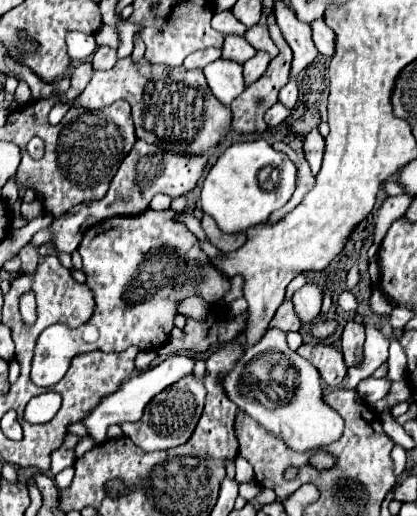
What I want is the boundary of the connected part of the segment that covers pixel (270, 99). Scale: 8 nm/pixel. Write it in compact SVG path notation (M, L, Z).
M269 19L269 33L271 33L273 43L275 43L277 49L279 49L277 57L271 60L267 71L265 71L265 75L261 75L261 79L257 79L257 83L245 87L245 91L231 103L233 129L239 131L239 133L241 133L241 131L243 131L243 133L255 133L255 131L263 133L263 131L267 131L267 123L265 123L263 115L265 115L265 111L267 111L273 103L277 103L277 93L279 93L279 89L289 81L289 71L291 71L291 59L293 59L293 55L291 55L289 45L285 43L285 39L283 39L283 35L281 35L281 31L279 31L275 19Z

